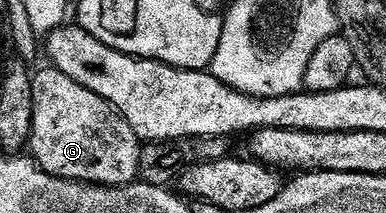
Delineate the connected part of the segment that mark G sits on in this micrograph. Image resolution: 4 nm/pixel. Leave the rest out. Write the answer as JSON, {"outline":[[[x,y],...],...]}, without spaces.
{"outline":[[[46,67],[43,73],[35,72],[32,83],[34,126],[30,132],[29,152],[45,173],[63,177],[66,181],[84,181],[88,185],[121,187],[139,180],[138,168],[142,145],[128,123],[100,95],[92,95],[88,87],[68,79],[60,70]]]}

